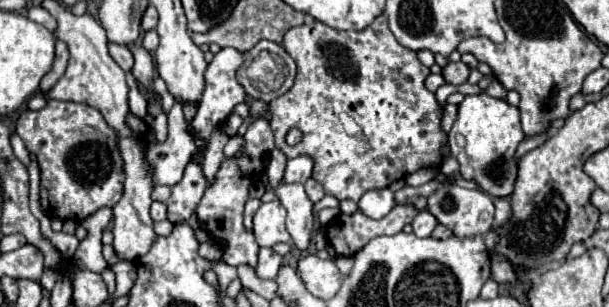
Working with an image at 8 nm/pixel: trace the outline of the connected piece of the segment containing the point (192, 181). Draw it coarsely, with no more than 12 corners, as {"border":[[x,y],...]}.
{"border":[[189,162],[167,200],[167,220],[189,220],[209,180]]}

